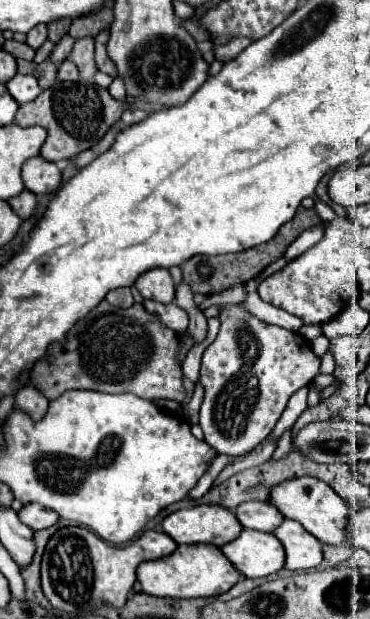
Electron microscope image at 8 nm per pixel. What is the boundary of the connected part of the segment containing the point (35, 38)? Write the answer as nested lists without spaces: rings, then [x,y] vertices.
[[[37,24],[35,28],[31,28],[29,32],[27,32],[27,44],[31,46],[31,48],[39,48],[43,42],[47,40],[47,26],[45,24]]]

